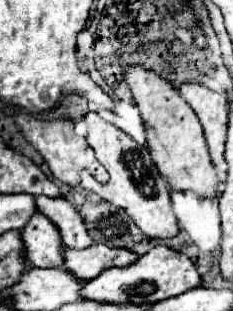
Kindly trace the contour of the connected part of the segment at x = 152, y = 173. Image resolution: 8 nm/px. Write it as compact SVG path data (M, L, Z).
M87 113L83 119L87 123L87 141L93 147L99 163L109 171L111 179L109 183L97 183L87 171L83 171L81 187L97 193L99 197L103 197L103 201L109 201L111 205L127 211L127 215L147 237L151 239L175 237L179 233L179 225L171 207L169 187L161 173L155 169L149 151L145 147L139 147L127 133L119 131L115 125L101 119L99 113Z

